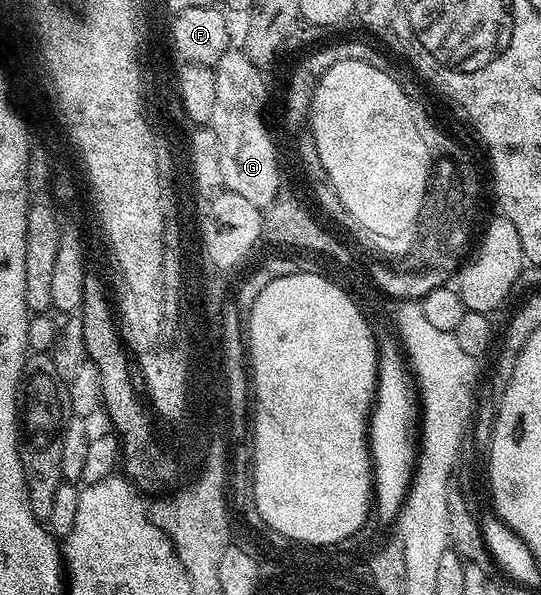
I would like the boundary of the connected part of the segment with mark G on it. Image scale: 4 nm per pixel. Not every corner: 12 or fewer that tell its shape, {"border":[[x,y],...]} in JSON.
{"border":[[258,64],[214,66],[209,125],[224,188],[257,208],[281,187]]}

